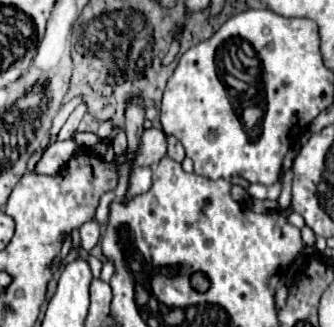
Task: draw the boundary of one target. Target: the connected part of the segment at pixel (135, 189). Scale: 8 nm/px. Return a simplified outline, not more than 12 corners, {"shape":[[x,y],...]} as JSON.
{"shape":[[134,167],[128,197],[146,193],[152,185],[150,167]]}

